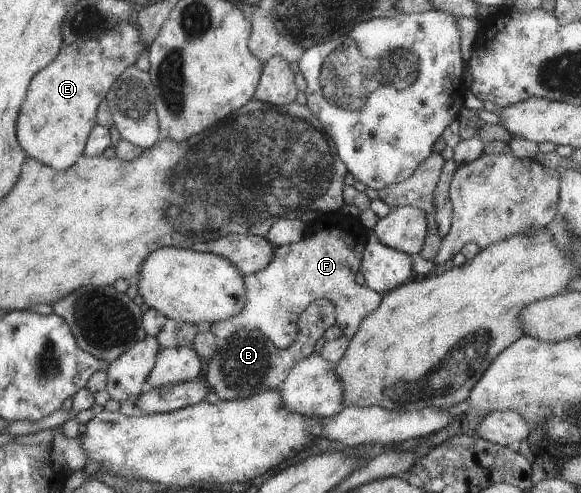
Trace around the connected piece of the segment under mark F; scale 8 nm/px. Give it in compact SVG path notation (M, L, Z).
M353 216L347 218L345 223L319 224L319 222L309 221L300 240L278 245L275 248L273 260L264 269L244 276L247 299L241 312L232 318L212 323L210 331L221 342L228 337L233 337L233 334L240 329L256 329L265 334L275 347L283 349L293 344L293 340L297 337L298 318L309 304L314 300L329 299L334 306L334 324L340 328L342 335L348 339L352 338L360 322L381 304L383 297L365 285L358 286L354 282L354 272L358 270L358 264L361 264L360 252L362 252L362 248L365 248L364 242L367 241L368 233L369 231L359 224L359 221Z

